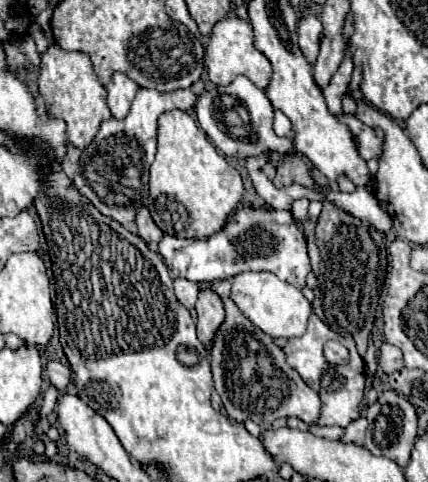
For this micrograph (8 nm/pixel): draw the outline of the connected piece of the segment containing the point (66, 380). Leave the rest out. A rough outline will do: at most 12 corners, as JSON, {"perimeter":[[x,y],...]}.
{"perimeter":[[59,361],[45,365],[51,385],[63,391],[71,383],[71,369]]}

